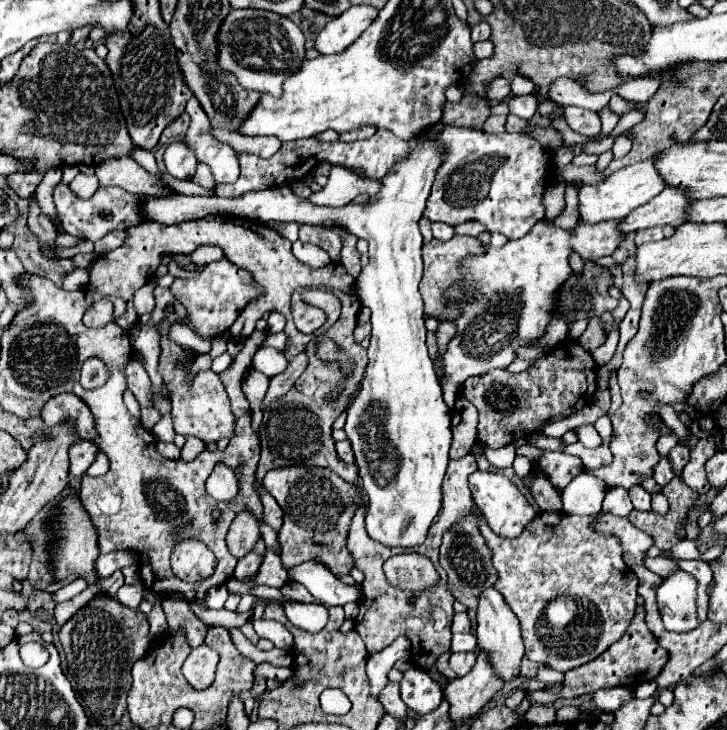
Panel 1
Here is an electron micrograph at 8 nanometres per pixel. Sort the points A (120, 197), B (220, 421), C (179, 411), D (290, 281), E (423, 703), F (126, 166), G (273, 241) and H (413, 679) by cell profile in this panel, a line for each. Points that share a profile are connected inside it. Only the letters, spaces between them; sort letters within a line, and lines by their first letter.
A
B C
D G
E H
F

